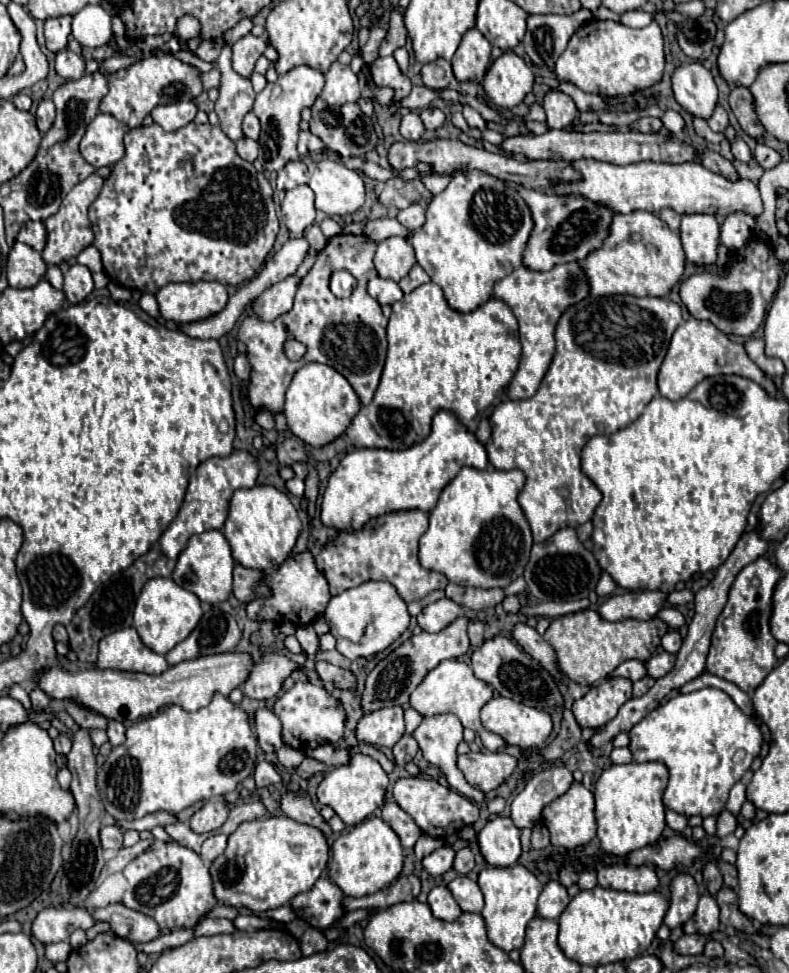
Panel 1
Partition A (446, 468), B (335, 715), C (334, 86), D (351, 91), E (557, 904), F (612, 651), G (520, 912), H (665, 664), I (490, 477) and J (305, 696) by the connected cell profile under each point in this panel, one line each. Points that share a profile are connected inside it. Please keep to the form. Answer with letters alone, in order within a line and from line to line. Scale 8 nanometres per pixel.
A
B J
C D
E
F
G
H
I

